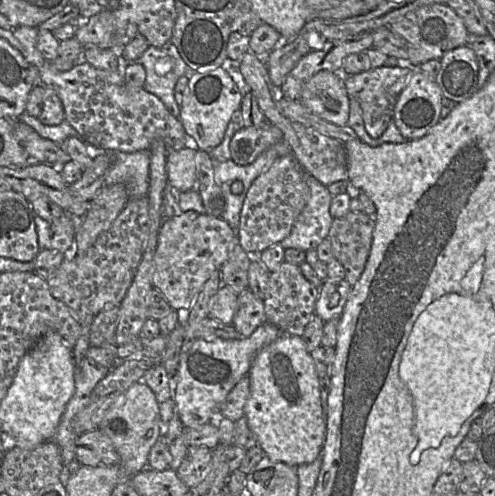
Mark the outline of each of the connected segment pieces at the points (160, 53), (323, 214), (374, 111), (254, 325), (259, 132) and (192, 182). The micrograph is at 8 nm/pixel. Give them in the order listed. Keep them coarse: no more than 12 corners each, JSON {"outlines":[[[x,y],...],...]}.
{"outlines":[[[174,42],[149,46],[136,61],[144,89],[180,119],[175,86],[190,68]],[[305,172],[309,199],[283,249],[306,252],[318,262],[316,248],[333,221],[328,188]],[[382,66],[345,76],[364,126],[379,138],[413,71]],[[238,294],[232,325],[249,337],[266,321],[264,301]],[[269,121],[232,137],[231,159],[252,164],[283,138]],[[197,149],[167,154],[167,181],[178,192],[196,188]]]}

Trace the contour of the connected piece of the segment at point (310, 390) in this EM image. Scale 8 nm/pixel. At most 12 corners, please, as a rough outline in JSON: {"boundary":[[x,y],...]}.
{"boundary":[[282,333],[249,370],[244,407],[272,461],[312,463],[326,439],[319,378]]}

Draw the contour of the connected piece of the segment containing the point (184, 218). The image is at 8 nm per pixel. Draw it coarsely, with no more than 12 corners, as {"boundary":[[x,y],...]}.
{"boundary":[[195,211],[160,227],[153,288],[185,314],[236,231]]}

